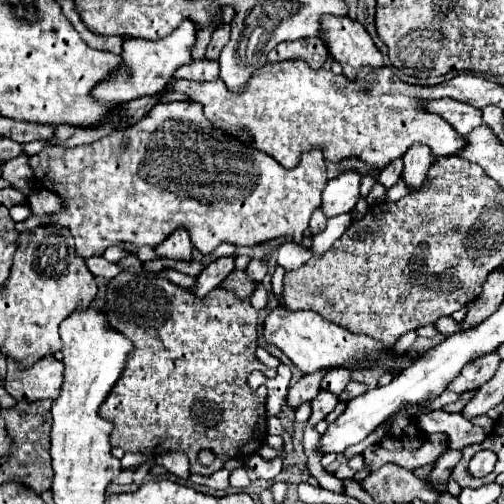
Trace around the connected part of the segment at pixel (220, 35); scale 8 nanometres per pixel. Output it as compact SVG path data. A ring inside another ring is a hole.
M230 25L226 27L218 27L218 31L214 31L212 33L212 39L210 39L210 43L208 43L208 51L206 51L206 59L210 59L210 61L216 61L218 59L218 55L220 55L220 51L222 51L222 47L228 43L228 39L230 39Z

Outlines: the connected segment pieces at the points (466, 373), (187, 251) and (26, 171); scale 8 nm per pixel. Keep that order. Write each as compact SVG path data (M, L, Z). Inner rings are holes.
M498 353L484 355L484 357L476 359L476 361L468 363L462 369L462 375L458 375L458 379L454 379L454 383L450 383L448 391L464 393L464 391L472 391L472 389L482 387L486 381L490 381L494 377L498 365L500 365Z
M178 229L174 231L166 243L156 247L158 257L164 259L176 259L176 261L192 261L192 243L190 237L186 233L186 229Z
M18 155L16 159L8 161L2 165L2 179L6 179L10 183L10 187L22 191L24 195L32 193L32 171L28 165L28 155Z

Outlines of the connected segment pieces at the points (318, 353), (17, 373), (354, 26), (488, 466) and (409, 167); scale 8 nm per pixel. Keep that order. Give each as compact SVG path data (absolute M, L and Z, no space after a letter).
M276 307L268 315L264 325L264 337L268 343L274 343L278 349L282 349L302 373L314 373L322 369L356 371L362 367L370 367L370 369L382 367L396 377L406 367L410 367L414 359L420 359L422 355L426 355L426 349L420 349L420 351L410 349L406 353L398 353L394 347L386 347L378 339L346 331L344 327L338 327L322 319L314 311L288 311L286 307Z
M44 357L34 363L30 369L20 371L18 363L8 361L6 375L6 393L16 401L40 401L40 399L56 399L62 387L64 367L54 357Z
M324 15L320 19L320 39L326 43L328 53L342 65L344 75L354 79L362 67L382 67L382 55L376 49L368 31L348 17Z
M480 451L472 457L472 461L468 465L468 471L474 477L484 477L494 469L494 463L496 463L496 455L492 451Z
M412 145L410 151L402 157L404 169L402 169L402 181L408 187L408 193L418 193L422 183L426 181L428 169L432 165L432 153L426 145Z

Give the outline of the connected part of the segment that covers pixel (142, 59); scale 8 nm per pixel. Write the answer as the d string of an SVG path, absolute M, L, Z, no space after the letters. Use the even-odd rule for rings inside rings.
M184 21L176 31L172 31L164 39L146 41L146 39L126 39L124 51L122 51L122 65L118 71L114 71L106 81L102 81L94 89L94 99L100 103L128 103L132 99L144 97L144 95L158 95L164 91L166 83L174 75L174 71L186 63L190 63L190 49L196 43L196 29L192 21Z

